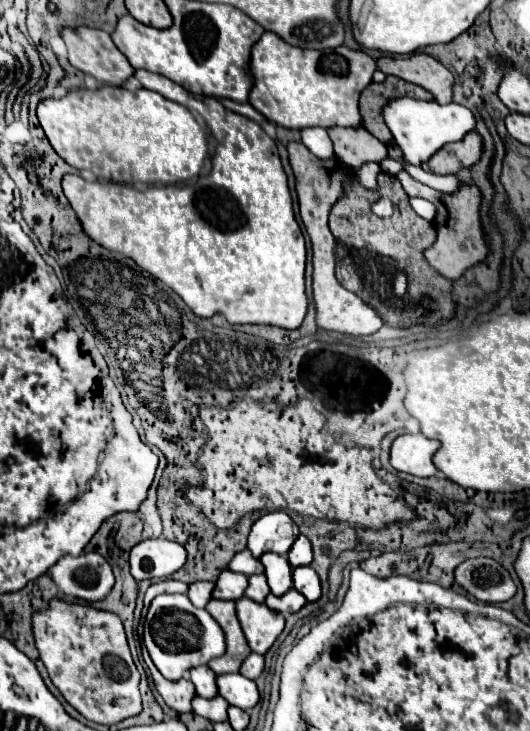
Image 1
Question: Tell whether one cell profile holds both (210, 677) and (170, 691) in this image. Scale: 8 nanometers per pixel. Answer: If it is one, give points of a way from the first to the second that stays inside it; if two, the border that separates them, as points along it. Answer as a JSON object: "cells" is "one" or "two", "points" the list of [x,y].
{"cells":"two","points":[[188,677],[194,683],[197,695]]}

